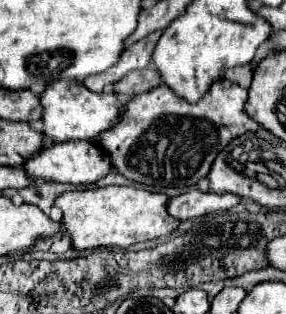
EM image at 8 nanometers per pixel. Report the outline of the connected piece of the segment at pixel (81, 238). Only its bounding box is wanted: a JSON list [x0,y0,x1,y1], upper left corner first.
[55,186,179,250]

